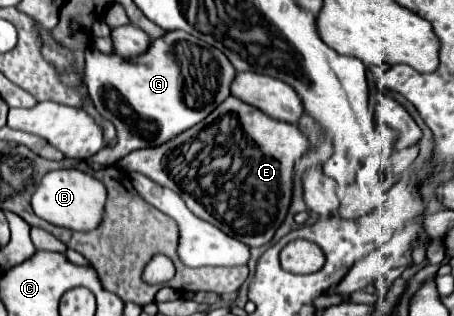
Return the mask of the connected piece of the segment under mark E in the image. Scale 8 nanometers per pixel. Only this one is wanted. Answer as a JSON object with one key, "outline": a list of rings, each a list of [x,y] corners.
{"outline":[[[229,96],[209,114],[209,118],[181,132],[177,138],[171,138],[165,142],[165,146],[135,150],[121,158],[117,166],[125,172],[141,172],[153,182],[173,190],[183,198],[187,208],[197,218],[203,218],[239,242],[245,242],[247,246],[263,246],[273,238],[275,230],[281,226],[287,214],[287,208],[291,204],[293,166],[297,158],[305,154],[305,150],[307,138],[295,124],[275,120],[261,110]]]}

